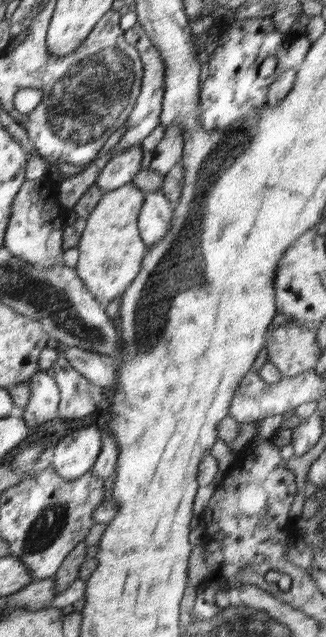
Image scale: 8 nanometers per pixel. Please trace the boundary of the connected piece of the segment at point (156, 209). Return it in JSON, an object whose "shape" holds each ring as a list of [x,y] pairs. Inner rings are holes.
{"shape":[[[160,189],[145,193],[137,223],[146,248],[160,241],[170,231],[173,210],[174,204]]]}

